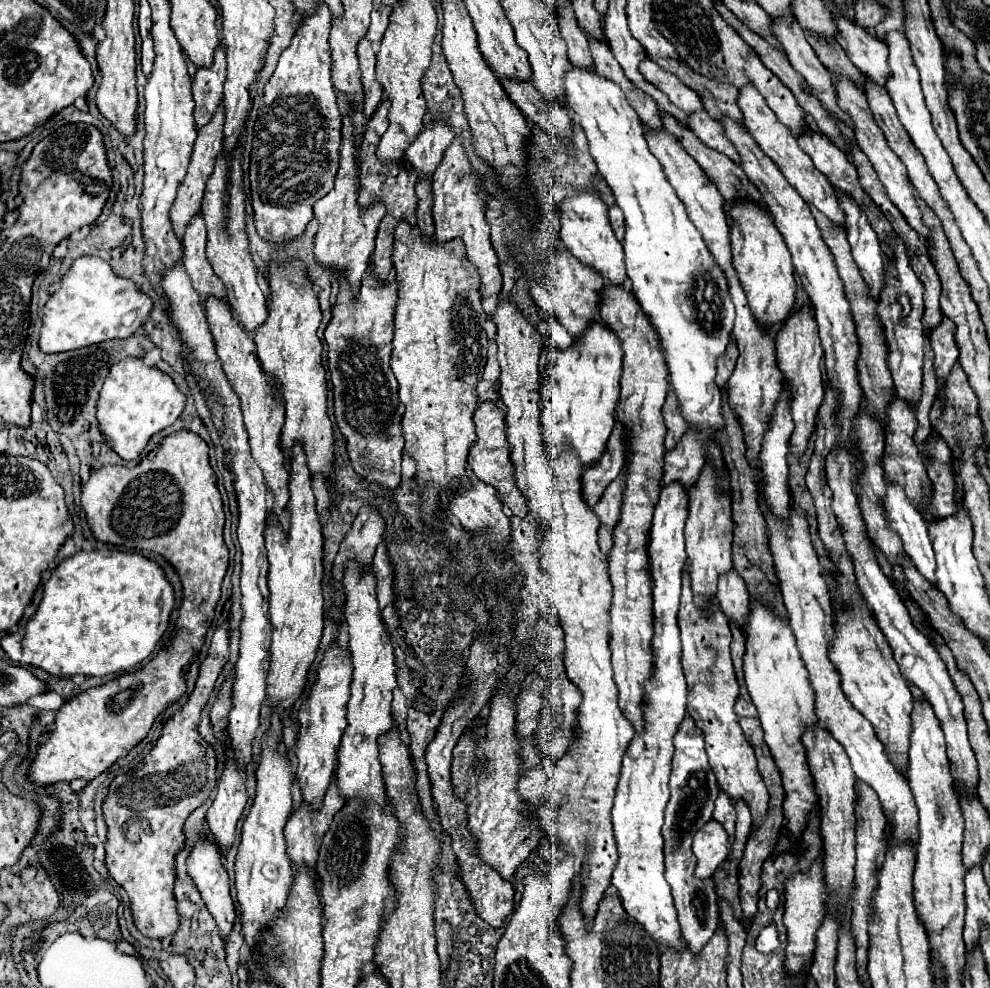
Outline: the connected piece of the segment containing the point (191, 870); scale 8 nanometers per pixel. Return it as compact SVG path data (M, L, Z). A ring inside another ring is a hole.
M208 836L202 844L196 844L196 848L192 850L192 856L188 858L188 874L196 882L200 894L202 894L202 900L206 902L206 908L210 910L210 914L212 914L218 930L220 930L220 938L226 946L228 936L234 928L236 910L234 910L234 902L232 902L232 896L230 896L230 882L228 882L228 874L226 874L226 868L224 868L224 858L222 858L220 850L210 842Z

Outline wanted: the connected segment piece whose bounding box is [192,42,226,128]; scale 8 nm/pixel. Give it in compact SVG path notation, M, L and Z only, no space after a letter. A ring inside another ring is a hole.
M222 42L214 52L212 68L198 68L192 80L192 92L196 100L194 120L196 126L204 126L222 102L222 86L226 80L226 44Z

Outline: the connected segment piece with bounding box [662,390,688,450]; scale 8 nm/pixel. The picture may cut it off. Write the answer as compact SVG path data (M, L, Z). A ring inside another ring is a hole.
M674 390L668 392L666 396L666 402L662 406L662 416L664 416L664 422L666 422L666 428L668 428L668 434L666 434L666 440L664 440L664 446L666 450L674 448L676 442L682 438L682 434L686 432L688 424L678 408L678 396Z

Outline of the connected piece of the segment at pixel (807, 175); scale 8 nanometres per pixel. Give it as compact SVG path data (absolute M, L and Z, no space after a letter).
M748 82L738 90L738 108L744 114L744 128L752 134L752 138L758 142L760 150L780 168L780 172L784 174L784 178L798 190L798 194L814 204L822 214L826 214L830 220L834 220L836 224L844 224L844 212L838 206L838 200L834 196L832 186L828 184L828 178L812 164L812 158L798 146L796 136L790 132L788 126L784 126L776 114L768 108L766 100L762 98L762 94Z

